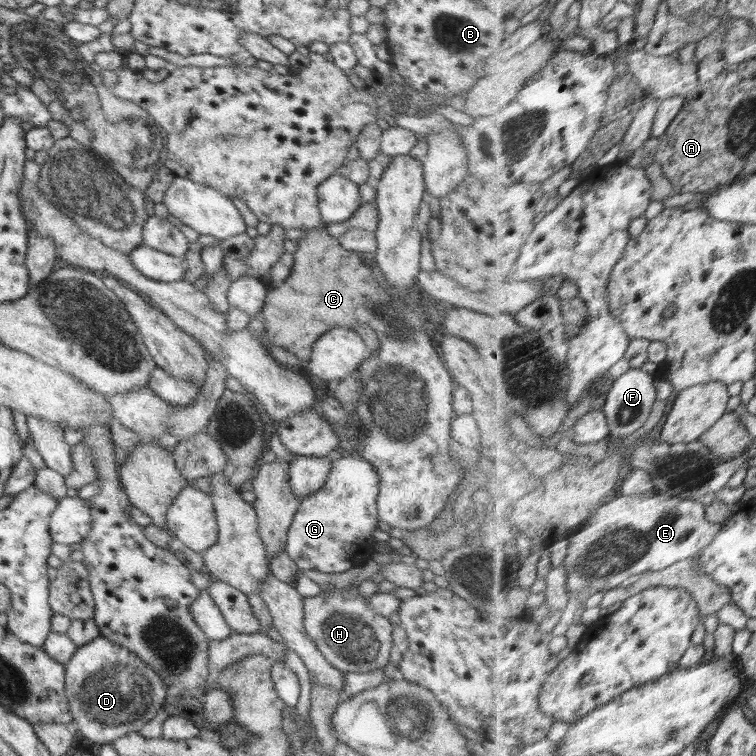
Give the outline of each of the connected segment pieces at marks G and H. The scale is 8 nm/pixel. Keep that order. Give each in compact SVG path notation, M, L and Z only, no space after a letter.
M345 454L339 460L330 464L330 473L320 490L305 496L300 500L299 510L287 532L286 555L296 563L300 573L304 570L318 570L318 572L345 572L354 566L360 566L368 561L374 552L376 541L372 534L380 518L376 508L379 479L373 467L360 457Z
M349 586L342 592L323 591L317 596L302 598L303 625L322 656L336 670L370 672L383 668L390 662L392 630L394 626L382 614L370 608L368 598L358 592L358 586Z

